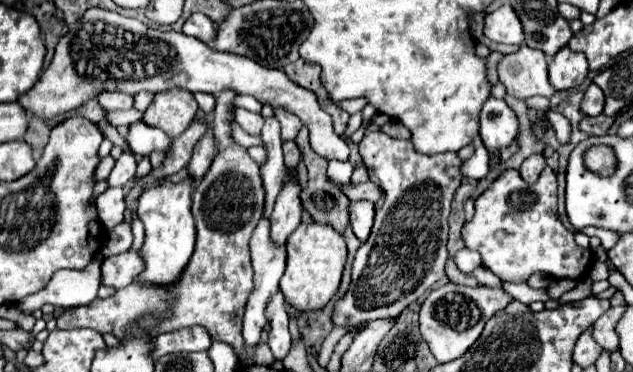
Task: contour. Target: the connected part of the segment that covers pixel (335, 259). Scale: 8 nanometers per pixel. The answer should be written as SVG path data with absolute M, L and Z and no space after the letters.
M300 224L296 228L296 234L288 238L286 252L286 272L280 280L284 302L298 312L322 310L334 298L342 282L342 272L348 258L344 236L332 230L332 226L328 224Z

